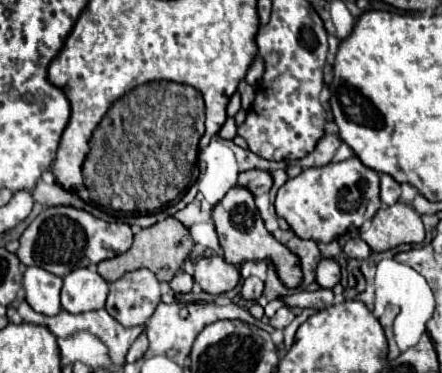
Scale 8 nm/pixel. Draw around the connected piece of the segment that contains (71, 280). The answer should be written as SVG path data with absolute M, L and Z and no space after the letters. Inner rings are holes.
M79 268L65 276L61 290L61 306L71 314L99 310L105 306L109 284L97 274L95 268Z

